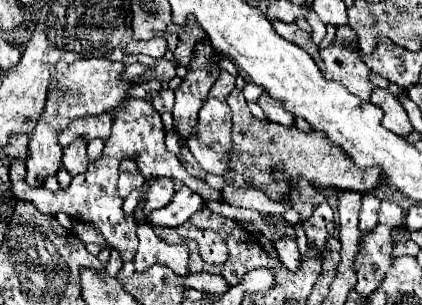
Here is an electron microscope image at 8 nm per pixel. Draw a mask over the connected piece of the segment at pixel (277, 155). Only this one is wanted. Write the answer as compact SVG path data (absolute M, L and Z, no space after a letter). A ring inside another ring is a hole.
M235 89L227 103L233 111L233 171L251 173L257 187L267 187L267 195L273 201L281 201L283 193L289 193L287 183L277 183L271 179L271 171L275 167L283 167L287 177L305 177L315 187L335 187L335 189L351 189L357 193L365 193L375 189L381 183L381 169L357 169L353 161L341 153L335 145L329 145L325 133L317 133L317 129L301 131L293 125L281 127L277 123L259 121L251 115L249 105L239 89Z

